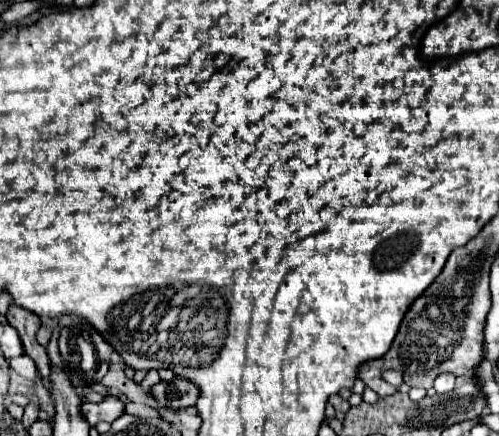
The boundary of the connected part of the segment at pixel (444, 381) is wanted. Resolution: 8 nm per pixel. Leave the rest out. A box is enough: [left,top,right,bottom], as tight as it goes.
[434,374,456,394]

